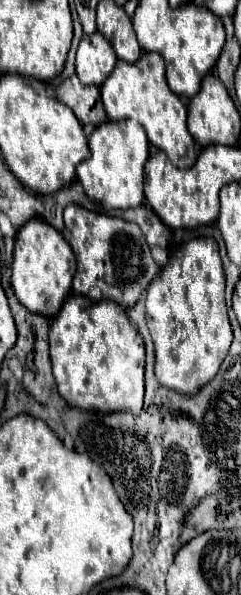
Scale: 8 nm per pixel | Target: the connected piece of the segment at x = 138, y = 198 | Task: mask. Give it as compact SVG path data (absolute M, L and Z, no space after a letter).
M106 121L102 125L98 125L94 129L94 133L88 137L88 145L90 145L90 159L82 161L76 167L76 175L86 191L86 195L92 201L102 203L106 209L130 209L130 207L138 207L144 203L144 163L148 159L148 137L146 131L142 129L142 125L130 125L126 121Z

